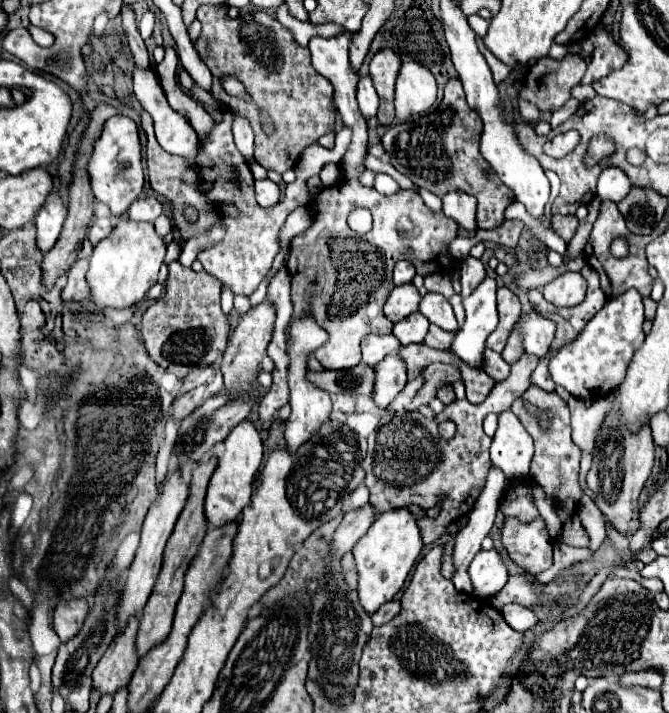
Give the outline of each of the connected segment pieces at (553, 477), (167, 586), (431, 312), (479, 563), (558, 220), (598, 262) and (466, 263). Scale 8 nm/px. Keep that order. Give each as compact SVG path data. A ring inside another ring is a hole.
M531 386L525 394L522 394L511 406L511 412L521 420L521 424L525 426L525 430L531 434L533 442L535 442L535 456L531 460L531 478L545 490L545 494L553 500L553 510L557 512L557 516L561 518L561 522L565 522L569 516L573 516L579 508L579 500L581 500L581 488L577 482L577 474L579 474L579 458L581 452L575 446L575 442L571 440L571 426L569 426L569 408L561 398L553 392L543 392L535 386ZM525 404L533 404L539 410L547 412L549 424L547 428L541 428L537 414L529 412L525 408Z
M209 454L207 456L209 460L207 462L201 462L195 470L193 470L193 480L191 480L191 486L189 486L189 500L183 508L183 512L179 514L179 520L173 528L173 534L169 536L167 540L167 546L165 546L165 554L163 554L163 568L161 568L161 574L153 586L153 592L151 592L151 598L147 600L147 606L143 608L143 614L141 614L141 624L139 624L139 632L137 632L137 650L139 650L139 656L145 656L153 646L161 644L167 634L171 632L171 624L173 624L173 614L175 614L175 606L181 598L181 592L183 592L183 578L185 578L185 572L189 568L189 564L193 562L205 534L207 534L207 520L205 520L205 510L203 510L203 504L205 504L205 492L207 492L207 484L209 484L209 478L217 466L217 456L215 454Z
M427 294L421 298L421 304L419 304L419 312L435 326L439 326L441 330L445 332L455 332L459 326L457 326L457 320L455 320L455 314L453 314L453 308L449 304L449 300L441 294Z
M481 550L471 566L469 566L469 578L473 584L473 596L477 598L489 598L497 594L505 582L507 582L507 570L501 562L501 556L497 550Z
M555 214L555 216L551 218L553 230L557 230L557 234L559 234L567 244L575 235L577 222L579 222L577 216L557 216L557 214Z
M605 200L605 202L601 204L601 212L599 212L595 224L593 224L593 230L591 230L591 236L589 236L589 240L587 240L587 246L585 246L583 254L585 254L587 264L593 266L593 268L599 272L601 290L605 292L607 298L615 298L615 296L623 294L623 292L629 290L629 288L639 290L641 296L649 296L649 294L651 294L653 278L651 278L649 272L647 272L649 264L647 264L647 258L645 258L645 246L647 246L645 236L635 236L635 234L631 234L631 232L627 230L627 226L625 226L623 216L621 216L619 210L617 210L617 204ZM619 236L623 236L623 238L627 240L627 244L629 244L629 254L627 254L625 258L615 258L613 254L609 254L611 242L613 242L615 238L619 238Z
M465 258L461 262L461 286L463 286L461 296L463 298L469 296L479 286L479 282L485 276L487 276L487 272L485 272L485 266L481 264L481 260L477 260L477 258Z

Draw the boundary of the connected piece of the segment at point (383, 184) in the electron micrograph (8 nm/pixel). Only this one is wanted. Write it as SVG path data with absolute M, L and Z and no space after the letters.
M377 174L377 178L375 178L375 190L377 190L379 194L383 194L383 196L393 196L393 194L397 194L401 188L399 188L399 184L397 184L391 176L387 176L387 174Z

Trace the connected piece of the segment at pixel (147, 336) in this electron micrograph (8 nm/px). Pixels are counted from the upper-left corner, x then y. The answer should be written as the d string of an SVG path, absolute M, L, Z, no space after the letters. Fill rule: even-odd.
M177 260L169 264L165 296L153 302L141 318L141 340L147 354L167 372L183 378L193 368L207 368L227 348L229 318L221 312L221 282L203 272L193 272Z

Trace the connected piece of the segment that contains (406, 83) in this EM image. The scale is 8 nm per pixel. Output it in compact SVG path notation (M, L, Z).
M403 62L395 86L397 118L403 122L413 116L421 116L435 104L435 100L437 82L433 74L417 62Z

